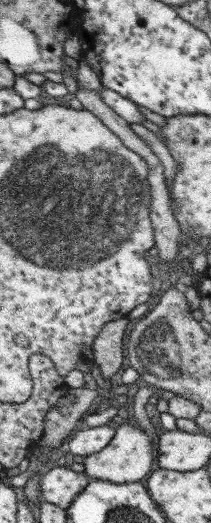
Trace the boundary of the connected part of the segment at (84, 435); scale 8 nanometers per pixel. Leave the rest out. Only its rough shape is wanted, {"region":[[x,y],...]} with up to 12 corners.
{"region":[[118,425],[83,429],[70,442],[73,454],[104,451]]}

